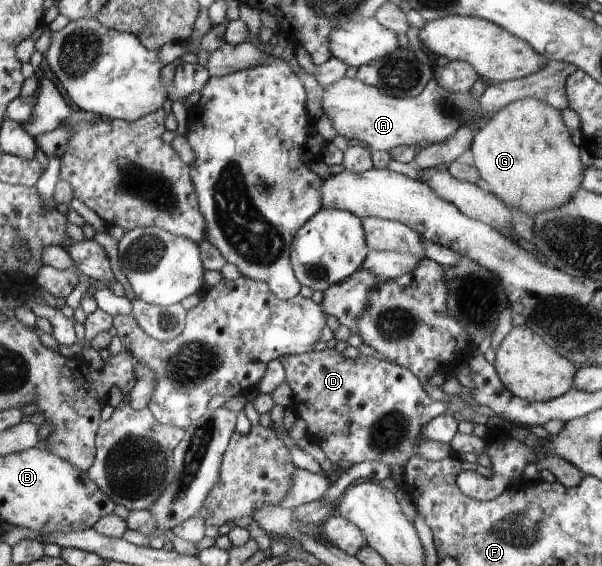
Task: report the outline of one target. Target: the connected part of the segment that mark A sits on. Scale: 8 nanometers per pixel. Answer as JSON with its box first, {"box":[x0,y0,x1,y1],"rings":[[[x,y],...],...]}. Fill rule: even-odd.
{"box":[322,77,494,152],"rings":[[[341,77],[324,89],[322,98],[323,113],[328,115],[337,131],[337,135],[350,140],[351,143],[367,145],[372,150],[390,152],[400,146],[421,147],[441,143],[463,125],[477,125],[481,129],[494,113],[483,113],[479,98],[467,93],[449,93],[437,84],[433,77],[421,95],[417,97],[389,97],[386,93],[369,86],[365,82],[349,77]]]}

